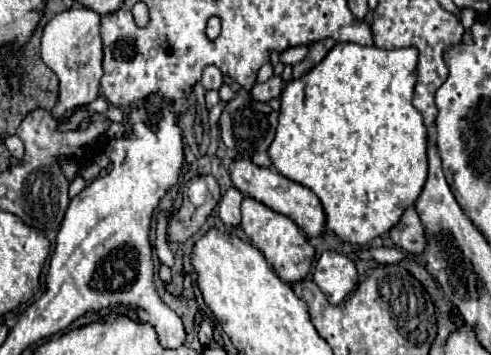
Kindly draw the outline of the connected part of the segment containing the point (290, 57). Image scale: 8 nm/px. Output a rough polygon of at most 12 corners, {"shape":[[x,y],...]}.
{"shape":[[308,46],[284,50],[282,64],[294,66],[306,54]]}

